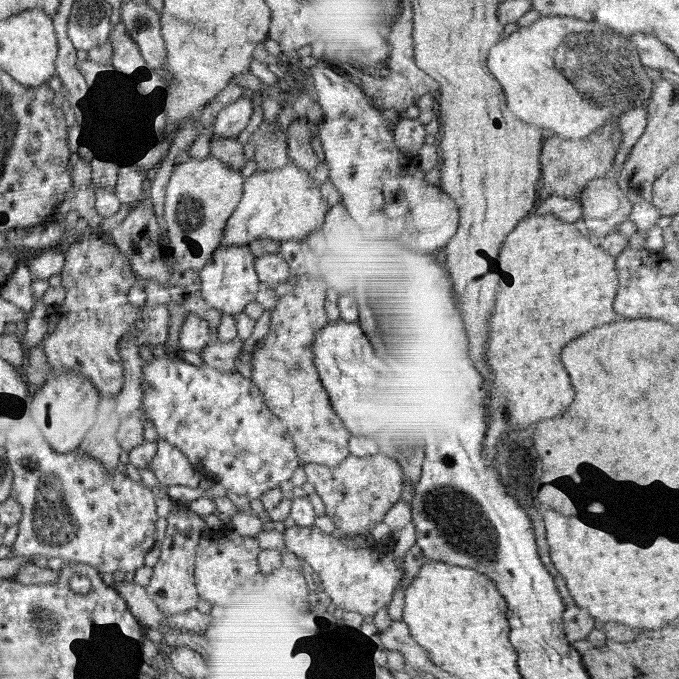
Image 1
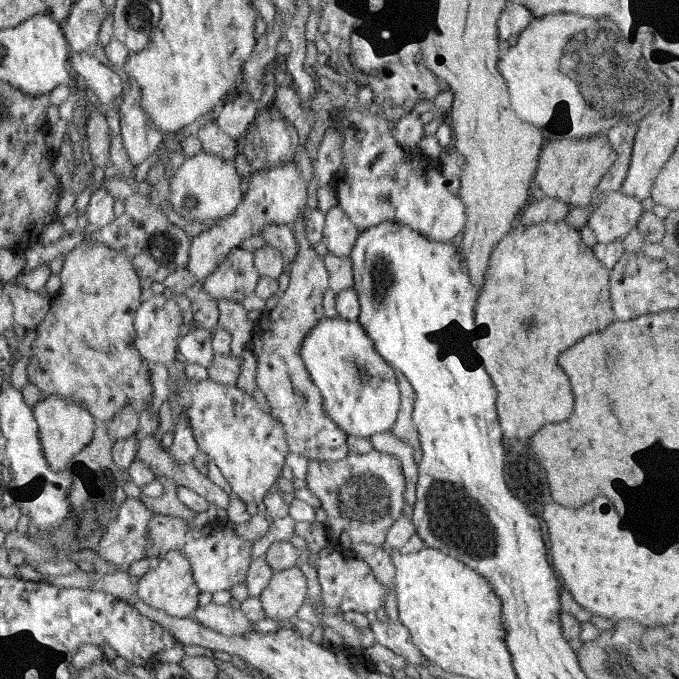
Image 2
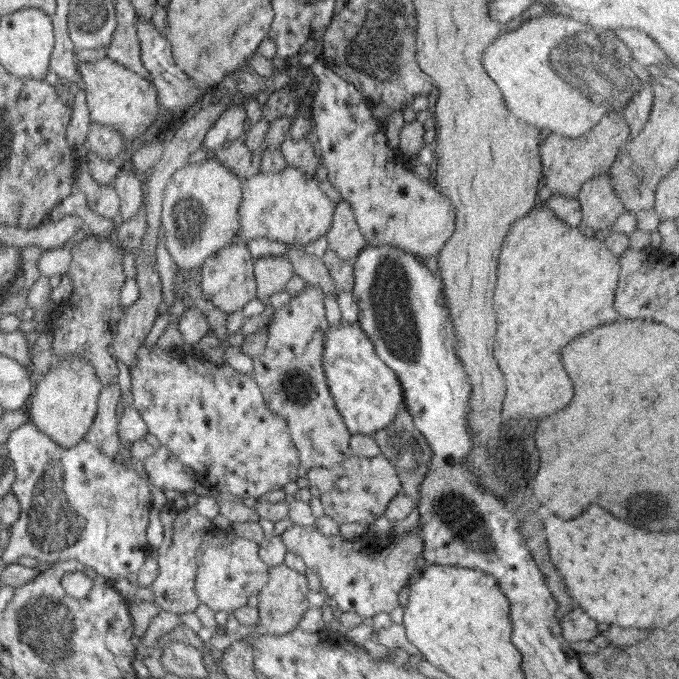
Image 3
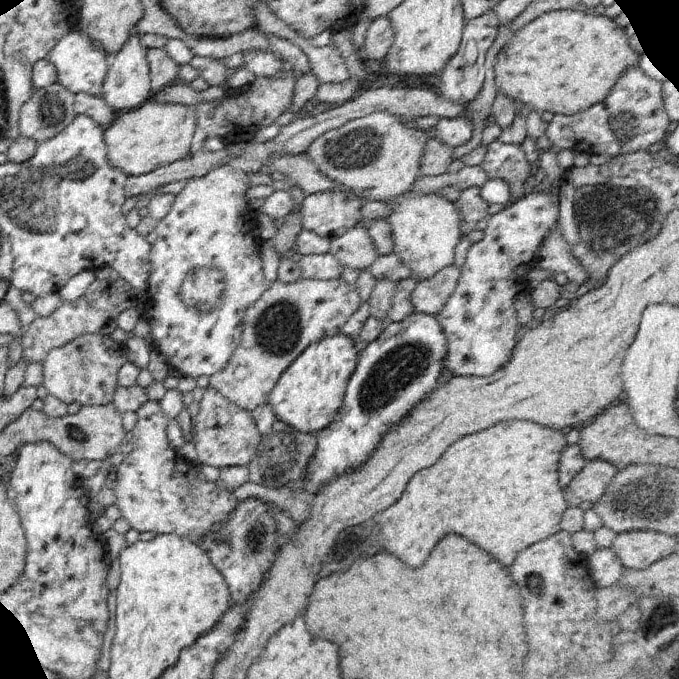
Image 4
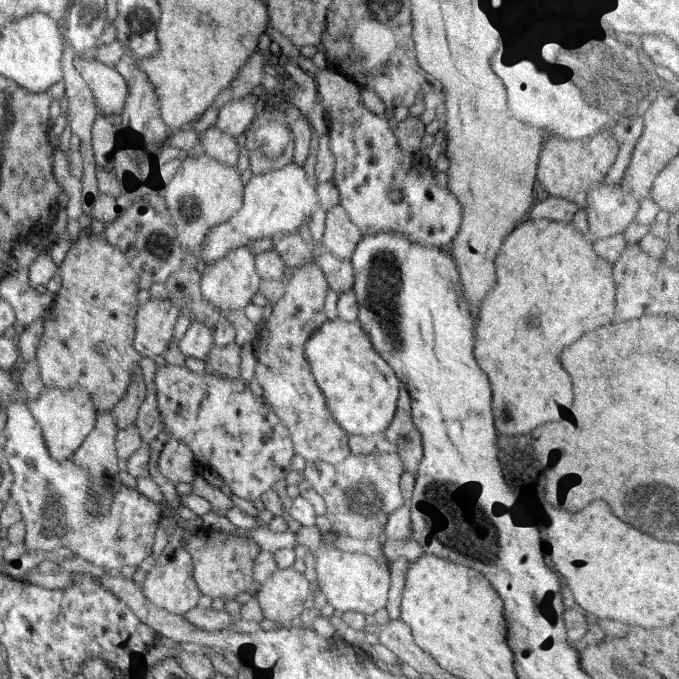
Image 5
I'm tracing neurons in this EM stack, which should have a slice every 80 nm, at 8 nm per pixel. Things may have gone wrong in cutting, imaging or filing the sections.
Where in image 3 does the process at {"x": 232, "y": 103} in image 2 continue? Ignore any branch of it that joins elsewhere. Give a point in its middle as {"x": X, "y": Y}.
{"x": 229, "y": 127}

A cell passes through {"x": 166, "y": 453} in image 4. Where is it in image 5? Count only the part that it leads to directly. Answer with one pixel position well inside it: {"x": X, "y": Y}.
{"x": 349, "y": 584}

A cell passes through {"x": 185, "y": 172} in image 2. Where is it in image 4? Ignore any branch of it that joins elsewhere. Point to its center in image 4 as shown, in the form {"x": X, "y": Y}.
{"x": 372, "y": 155}

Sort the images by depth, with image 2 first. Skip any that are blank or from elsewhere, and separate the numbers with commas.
2, 5, 1, 3, 4

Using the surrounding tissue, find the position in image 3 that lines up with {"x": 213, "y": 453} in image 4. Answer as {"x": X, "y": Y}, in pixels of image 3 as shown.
{"x": 367, "y": 507}

